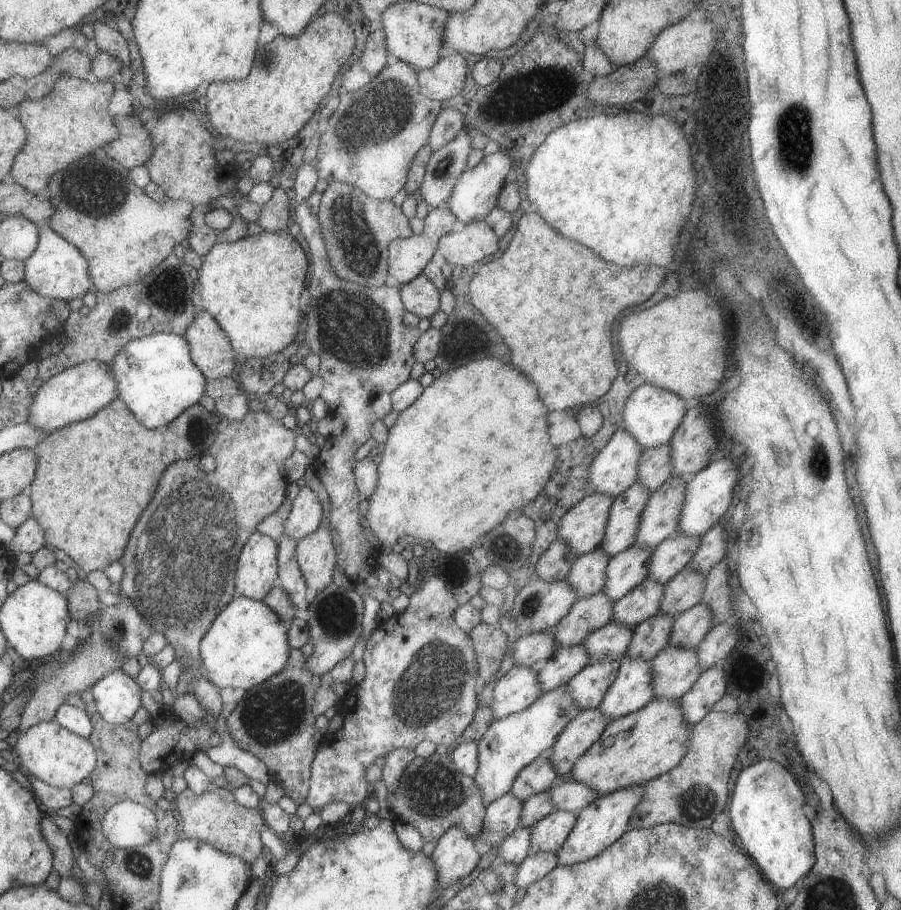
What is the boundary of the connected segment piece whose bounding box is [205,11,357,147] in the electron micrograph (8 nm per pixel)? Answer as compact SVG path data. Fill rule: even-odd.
M328 12L322 15L314 15L313 18L305 25L305 28L294 37L283 36L281 34L277 35L269 44L257 48L255 52L255 58L253 58L253 66L251 66L251 72L241 80L236 81L217 81L209 83L206 88L206 113L205 116L209 118L211 126L224 137L230 137L235 140L235 143L244 143L244 142L257 142L257 144L262 144L263 147L269 146L270 144L277 144L283 142L288 138L291 138L296 132L311 118L311 114L315 112L317 104L323 96L326 96L333 84L333 78L337 76L339 68L342 64L345 64L347 60L351 58L351 52L353 52L354 39L357 35L357 32L351 28L351 21L354 19L354 16L347 17L345 14L337 14L337 12Z

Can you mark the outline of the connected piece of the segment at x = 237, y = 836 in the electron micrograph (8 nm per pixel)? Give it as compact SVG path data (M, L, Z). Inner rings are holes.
M212 785L200 795L185 787L174 800L179 830L188 839L197 839L217 847L228 855L237 855L249 865L260 855L263 845L259 831L265 827L259 809L250 809L235 802L232 791Z

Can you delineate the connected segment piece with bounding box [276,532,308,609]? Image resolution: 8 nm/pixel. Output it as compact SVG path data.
M284 532L277 545L276 561L278 564L278 584L290 598L290 602L297 608L306 608L305 601L306 582L301 576L299 565L296 561L297 541Z

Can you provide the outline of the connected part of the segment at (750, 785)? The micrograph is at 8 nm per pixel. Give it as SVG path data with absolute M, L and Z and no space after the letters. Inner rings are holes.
M761 760L744 767L738 774L729 800L729 827L737 834L743 850L753 858L761 874L777 888L797 884L814 859L810 821L803 813L805 796L793 774L773 760Z

